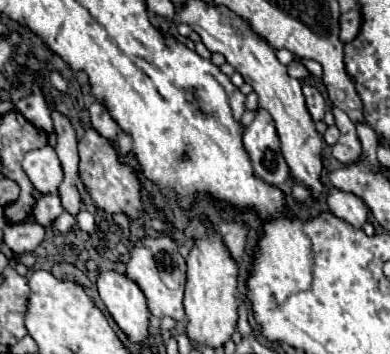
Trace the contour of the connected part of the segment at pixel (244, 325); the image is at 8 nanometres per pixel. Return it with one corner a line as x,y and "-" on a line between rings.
241,303
238,310
238,322
236,331
241,334
242,337
248,336
252,332
252,327
248,321
248,307
245,303

